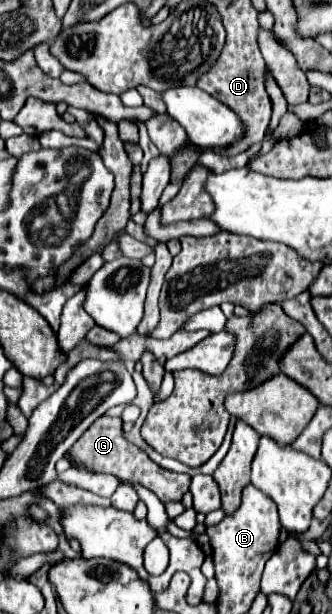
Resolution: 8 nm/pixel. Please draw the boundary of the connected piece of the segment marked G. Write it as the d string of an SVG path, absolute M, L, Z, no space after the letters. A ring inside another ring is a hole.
M103 415L98 418L92 427L72 445L68 451L72 465L84 465L90 471L100 473L112 473L124 481L138 483L146 489L150 489L160 501L180 501L182 495L190 487L190 477L166 471L158 467L142 449L138 449L134 443L128 443L124 439L123 422L120 417Z

